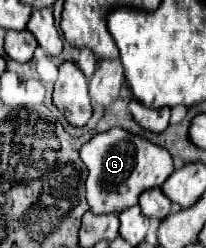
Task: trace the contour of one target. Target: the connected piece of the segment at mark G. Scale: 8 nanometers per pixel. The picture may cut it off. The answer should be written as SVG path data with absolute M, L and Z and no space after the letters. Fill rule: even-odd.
M122 128L96 134L80 148L80 158L88 168L86 196L94 214L122 212L138 202L140 192L148 188L160 188L164 180L174 172L172 156L166 148L156 146L140 136L134 136Z

